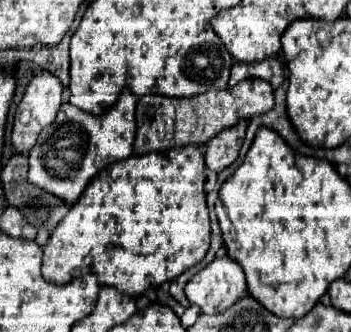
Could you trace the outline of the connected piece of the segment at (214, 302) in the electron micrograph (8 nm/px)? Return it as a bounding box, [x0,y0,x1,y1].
[185,256,247,314]

